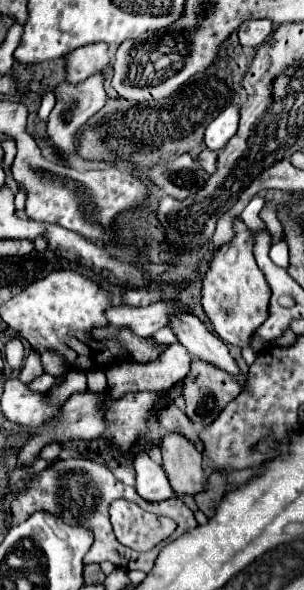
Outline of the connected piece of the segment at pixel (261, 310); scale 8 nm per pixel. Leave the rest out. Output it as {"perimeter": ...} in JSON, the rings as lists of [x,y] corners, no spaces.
{"perimeter":[[[237,220],[235,222],[235,238],[229,246],[223,246],[217,250],[217,254],[211,260],[211,268],[203,278],[203,290],[201,290],[201,304],[205,314],[215,326],[215,332],[233,346],[247,348],[257,328],[267,320],[269,312],[269,298],[271,290],[265,282],[263,272],[255,264],[253,256],[253,240],[249,236],[247,226]]]}

